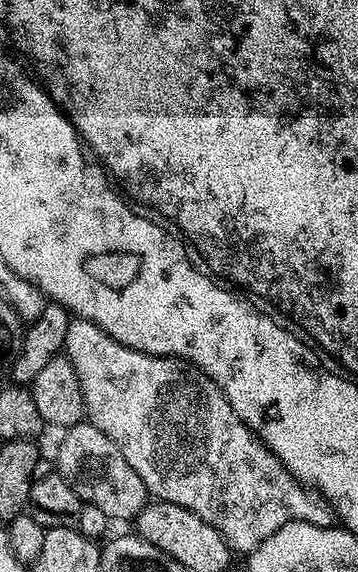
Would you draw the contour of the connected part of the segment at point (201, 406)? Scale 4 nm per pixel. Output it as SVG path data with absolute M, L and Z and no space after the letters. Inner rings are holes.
M76 317L69 320L67 341L63 353L69 358L71 365L75 365L75 373L81 382L81 392L83 393L88 422L96 425L103 433L107 433L107 437L111 437L111 441L115 441L115 445L123 453L123 457L127 457L127 465L131 465L131 469L135 469L135 473L139 473L139 477L145 488L148 489L150 496L163 503L183 505L183 509L191 509L191 513L195 513L195 517L203 517L203 521L207 521L207 525L217 529L224 537L230 552L256 551L259 545L263 545L263 541L267 541L267 537L271 537L271 533L275 533L275 529L283 529L283 525L287 525L291 521L307 521L311 525L319 525L320 527L334 526L333 508L318 498L312 490L307 489L305 484L301 483L285 468L283 461L279 461L279 457L275 457L275 453L271 453L271 449L267 449L267 445L261 442L254 435L252 429L237 416L235 409L231 409L231 405L219 389L219 385L215 381L211 381L211 377L207 377L204 371L194 367L192 363L188 363L185 359L148 355L142 351L136 351L112 339L106 331L99 329L99 325Z

